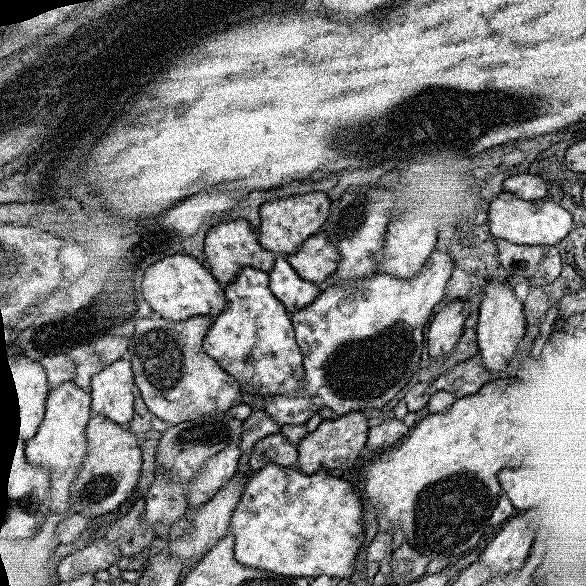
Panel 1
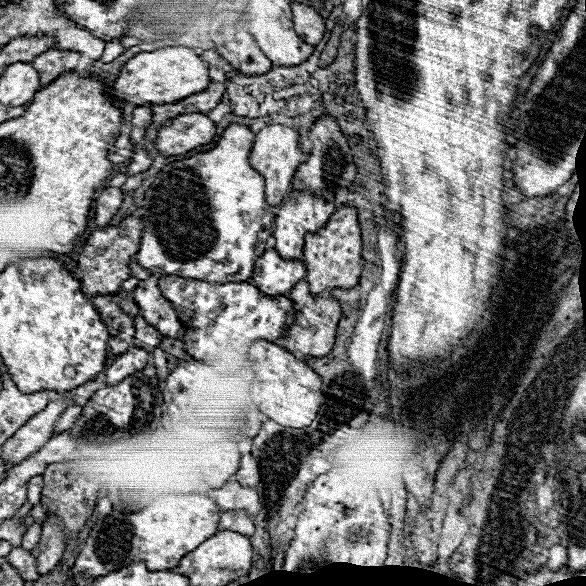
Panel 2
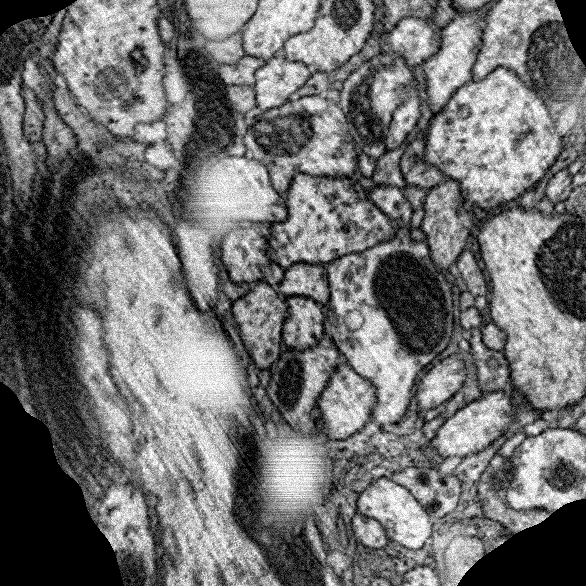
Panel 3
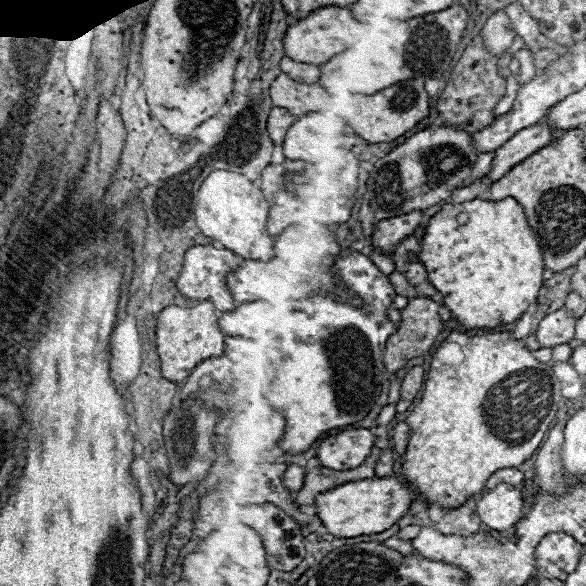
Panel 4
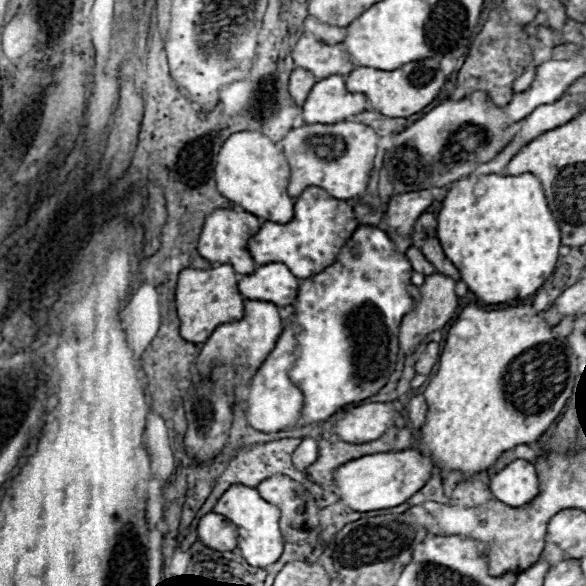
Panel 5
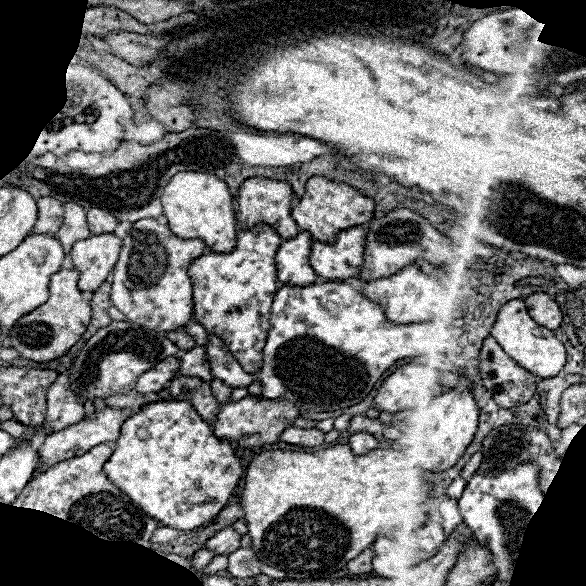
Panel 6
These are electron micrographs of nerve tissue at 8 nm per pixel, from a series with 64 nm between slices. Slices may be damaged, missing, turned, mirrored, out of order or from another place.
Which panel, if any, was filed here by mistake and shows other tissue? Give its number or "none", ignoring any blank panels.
none

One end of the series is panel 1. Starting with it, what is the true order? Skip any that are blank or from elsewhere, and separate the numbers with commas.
1, 3, 6, 2, 4, 5

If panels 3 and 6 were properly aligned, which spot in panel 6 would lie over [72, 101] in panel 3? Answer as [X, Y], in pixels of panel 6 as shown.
[81, 57]

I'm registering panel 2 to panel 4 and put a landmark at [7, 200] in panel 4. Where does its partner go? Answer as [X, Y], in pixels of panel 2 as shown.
[516, 391]

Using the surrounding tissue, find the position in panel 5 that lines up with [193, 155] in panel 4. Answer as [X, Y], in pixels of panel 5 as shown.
[214, 117]

